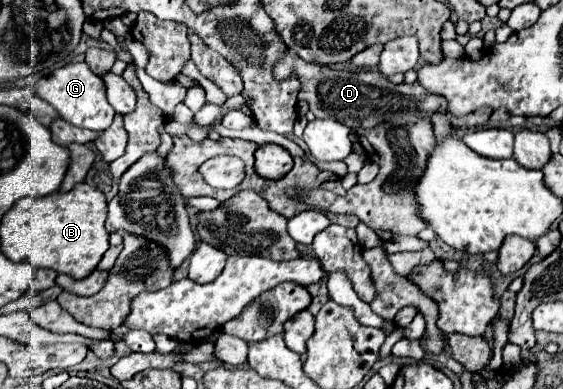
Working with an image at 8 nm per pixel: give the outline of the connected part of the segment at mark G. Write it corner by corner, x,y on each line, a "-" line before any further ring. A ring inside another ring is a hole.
69,63
61,69
55,69
51,75
41,77
35,85
33,91
47,101
49,105
55,107
59,117
75,127
85,127
91,131
105,131
113,123
113,107
109,105
105,97
105,85
99,75
95,75
87,63

